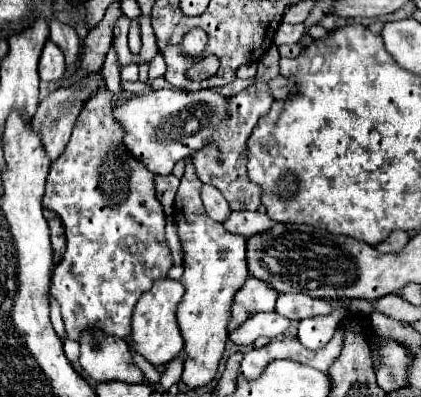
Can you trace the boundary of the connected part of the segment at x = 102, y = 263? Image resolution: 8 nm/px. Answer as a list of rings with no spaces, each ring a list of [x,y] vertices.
[[[94,80],[94,84],[96,90],[84,102],[64,154],[50,166],[42,200],[44,208],[60,216],[66,230],[66,252],[54,266],[50,292],[60,302],[66,338],[70,340],[78,340],[80,332],[88,326],[98,326],[106,334],[126,338],[130,334],[134,304],[156,280],[168,278],[168,270],[174,266],[164,242],[164,208],[156,198],[156,176],[122,144],[124,128],[112,118],[114,104],[110,102],[110,92],[102,80]]]

